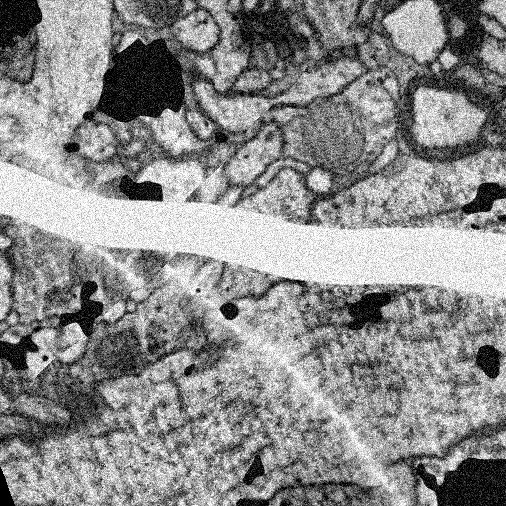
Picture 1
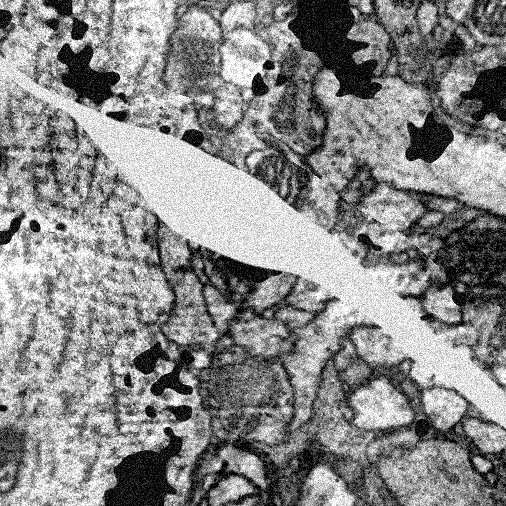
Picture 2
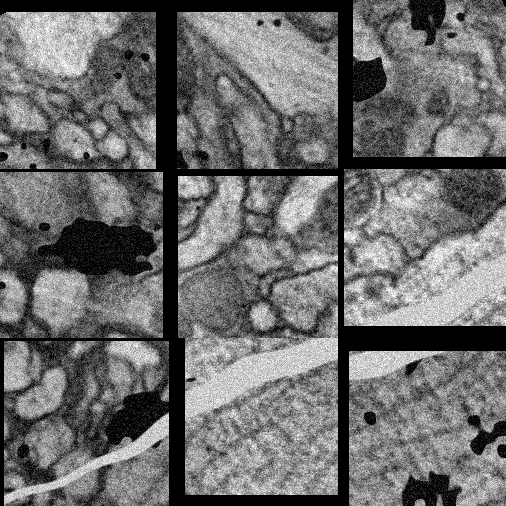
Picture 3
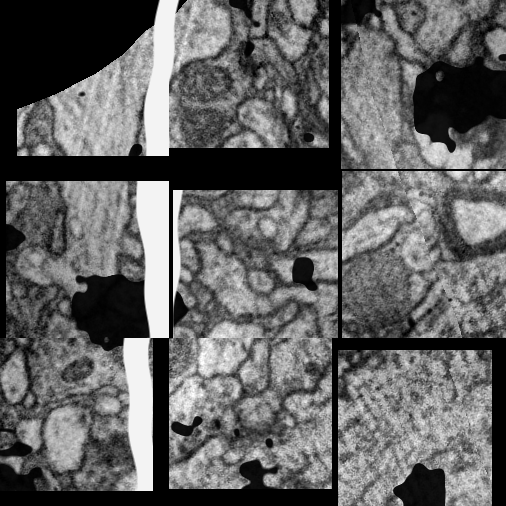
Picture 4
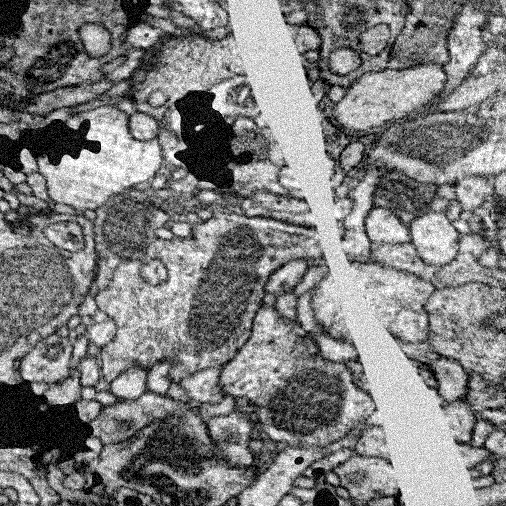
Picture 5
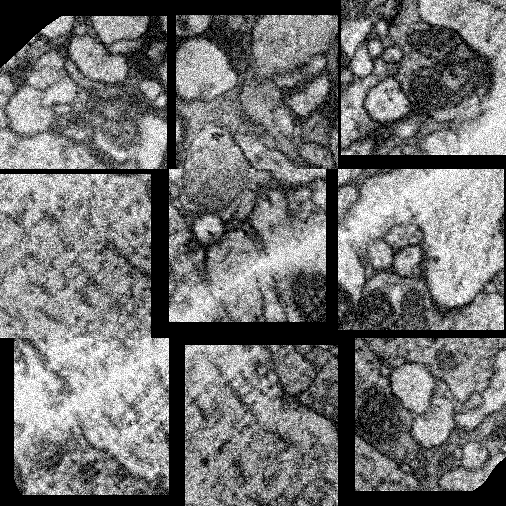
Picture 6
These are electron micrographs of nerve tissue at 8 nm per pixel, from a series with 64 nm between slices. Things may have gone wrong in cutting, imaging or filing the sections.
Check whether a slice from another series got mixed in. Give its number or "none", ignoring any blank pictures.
5

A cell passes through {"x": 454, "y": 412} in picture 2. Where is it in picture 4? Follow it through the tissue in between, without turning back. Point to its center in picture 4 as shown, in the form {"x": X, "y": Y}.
{"x": 290, "y": 104}

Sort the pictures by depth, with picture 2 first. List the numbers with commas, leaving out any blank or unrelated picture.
2, 3, 6, 1, 4

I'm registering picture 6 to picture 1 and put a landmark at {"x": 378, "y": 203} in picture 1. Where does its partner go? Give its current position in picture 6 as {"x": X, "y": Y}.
{"x": 140, "y": 239}

